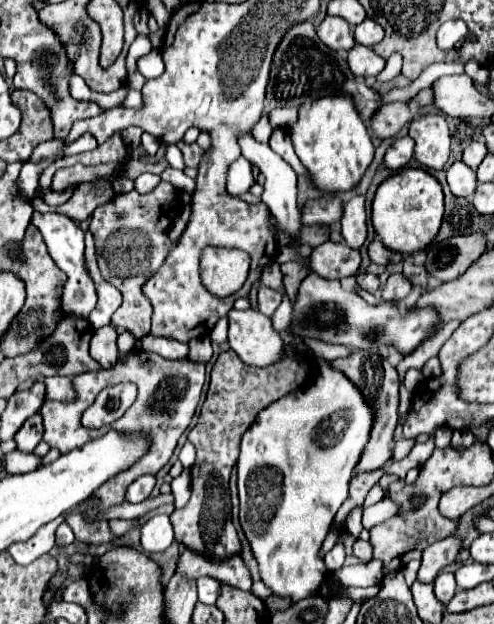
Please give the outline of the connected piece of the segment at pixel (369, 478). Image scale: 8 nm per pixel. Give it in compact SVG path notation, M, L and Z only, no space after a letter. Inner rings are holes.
M383 470L363 472L363 474L355 474L355 476L353 476L353 480L351 480L351 484L349 484L349 496L347 496L347 500L341 504L341 508L339 508L337 516L335 516L337 526L343 526L347 514L349 514L355 506L361 506L361 504L363 504L365 494L371 490L373 484L379 482L381 476L383 476Z

